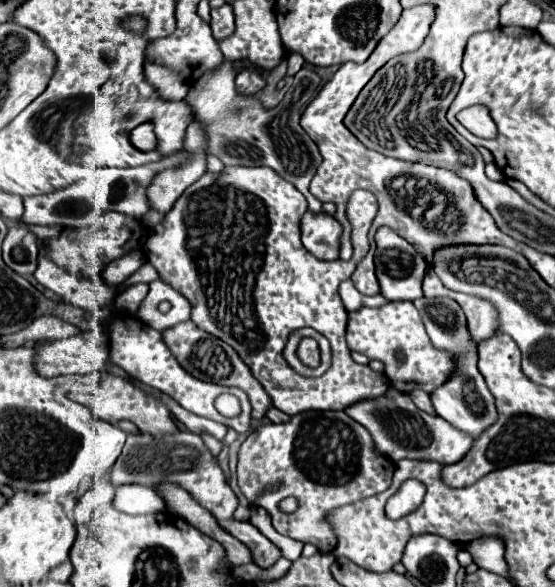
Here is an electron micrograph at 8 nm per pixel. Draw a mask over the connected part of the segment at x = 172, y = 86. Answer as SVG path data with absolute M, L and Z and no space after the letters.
M148 62L144 66L144 76L146 76L146 82L150 82L150 86L156 90L156 94L162 100L184 100L184 96L188 94L188 86L184 82L180 82L164 66Z

